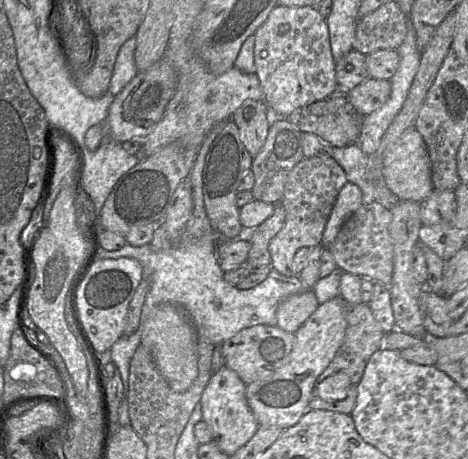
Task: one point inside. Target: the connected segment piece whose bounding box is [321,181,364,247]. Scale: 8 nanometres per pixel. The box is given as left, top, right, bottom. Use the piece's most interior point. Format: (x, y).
(350, 198)

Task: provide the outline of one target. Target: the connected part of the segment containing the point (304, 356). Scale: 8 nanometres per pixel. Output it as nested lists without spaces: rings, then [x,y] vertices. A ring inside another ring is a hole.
[[[340,296],[319,304],[314,313],[295,332],[288,362],[271,376],[246,385],[246,398],[259,426],[288,429],[299,422],[309,409],[318,376],[333,360],[343,343],[347,319]]]

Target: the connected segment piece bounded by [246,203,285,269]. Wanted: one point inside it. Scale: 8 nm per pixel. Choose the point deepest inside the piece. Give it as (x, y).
(258, 256)

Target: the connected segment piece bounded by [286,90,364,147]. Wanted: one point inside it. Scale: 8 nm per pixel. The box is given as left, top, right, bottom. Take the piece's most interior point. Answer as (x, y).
(335, 120)

